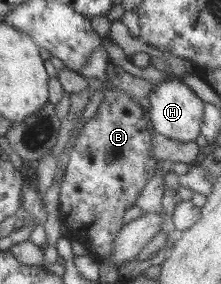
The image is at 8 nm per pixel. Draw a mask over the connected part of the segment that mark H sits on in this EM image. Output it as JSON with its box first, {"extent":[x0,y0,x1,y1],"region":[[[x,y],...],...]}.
{"extent":[146,77,204,142],"region":[[[175,77],[159,81],[153,85],[153,91],[147,99],[150,107],[146,111],[146,119],[149,119],[156,133],[178,142],[195,140],[202,122],[204,102],[197,98],[183,81]]]}

